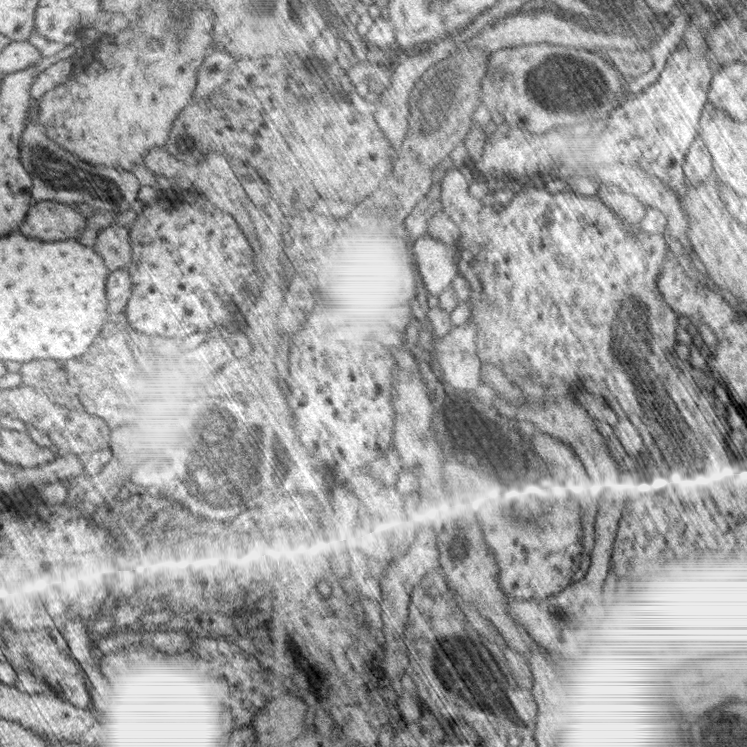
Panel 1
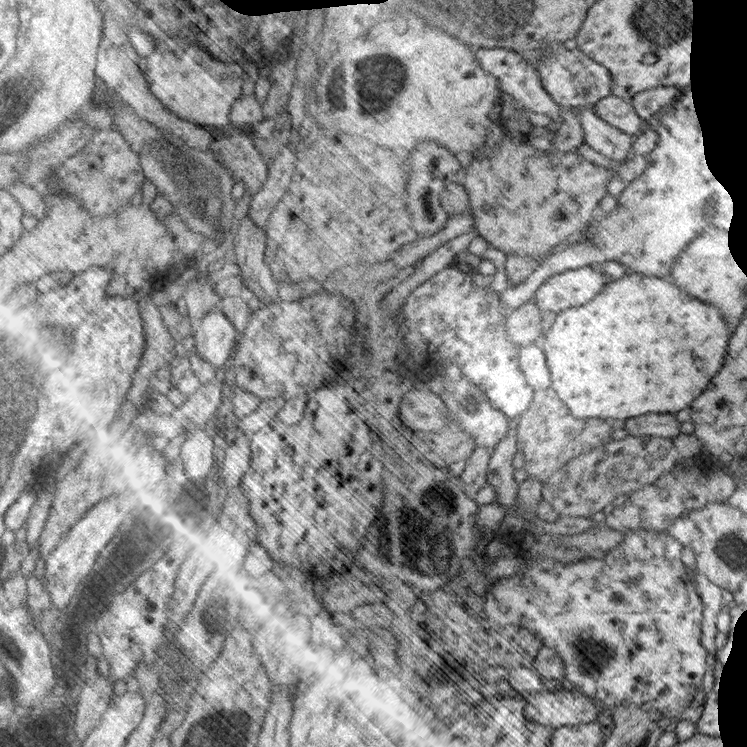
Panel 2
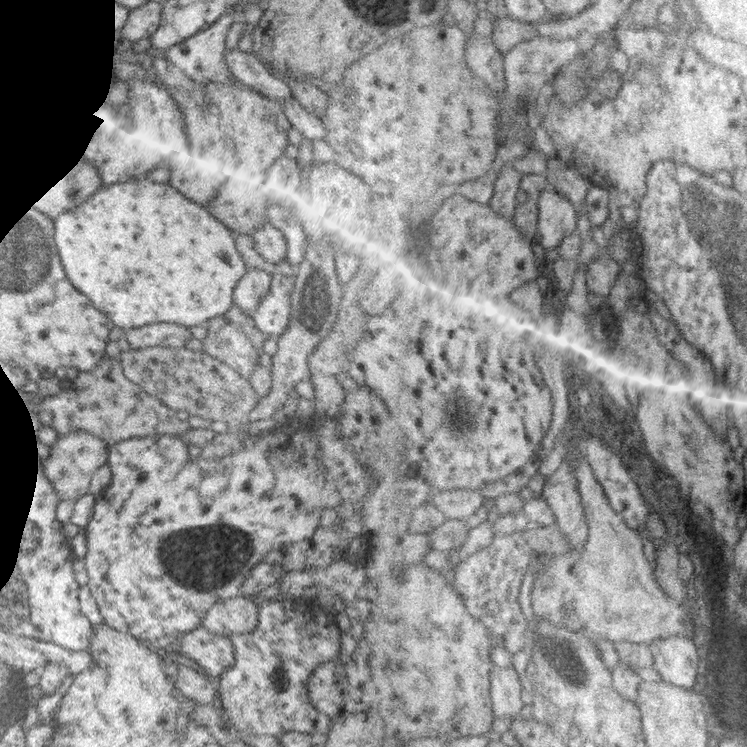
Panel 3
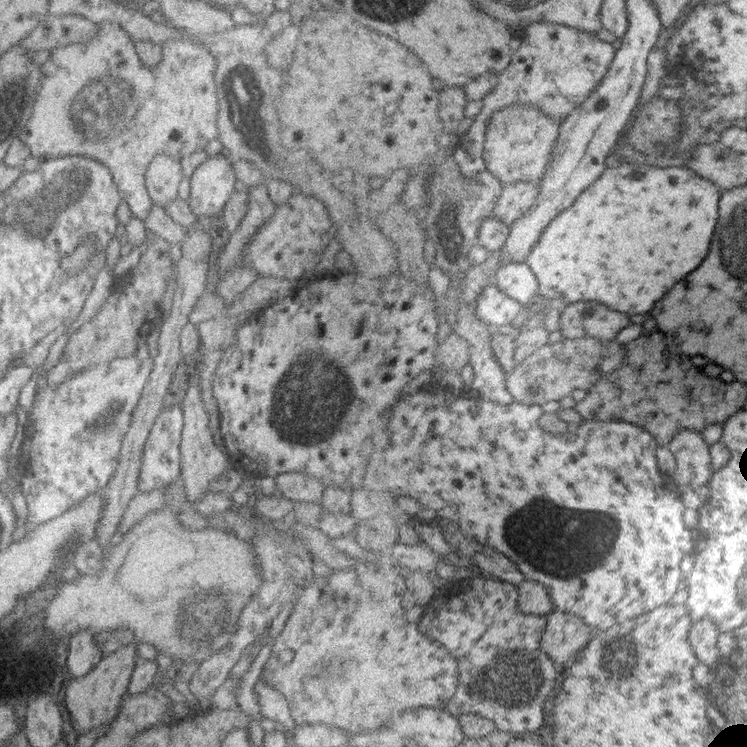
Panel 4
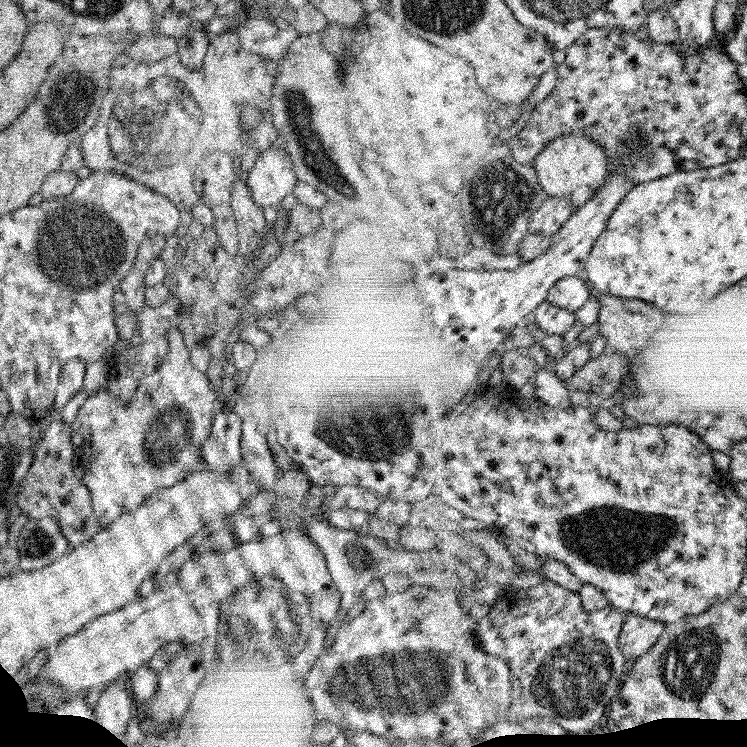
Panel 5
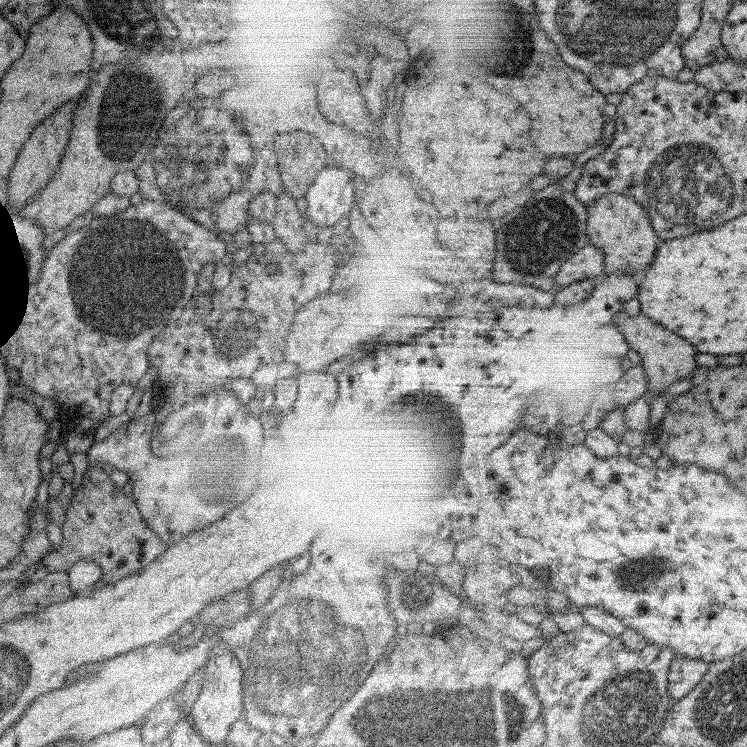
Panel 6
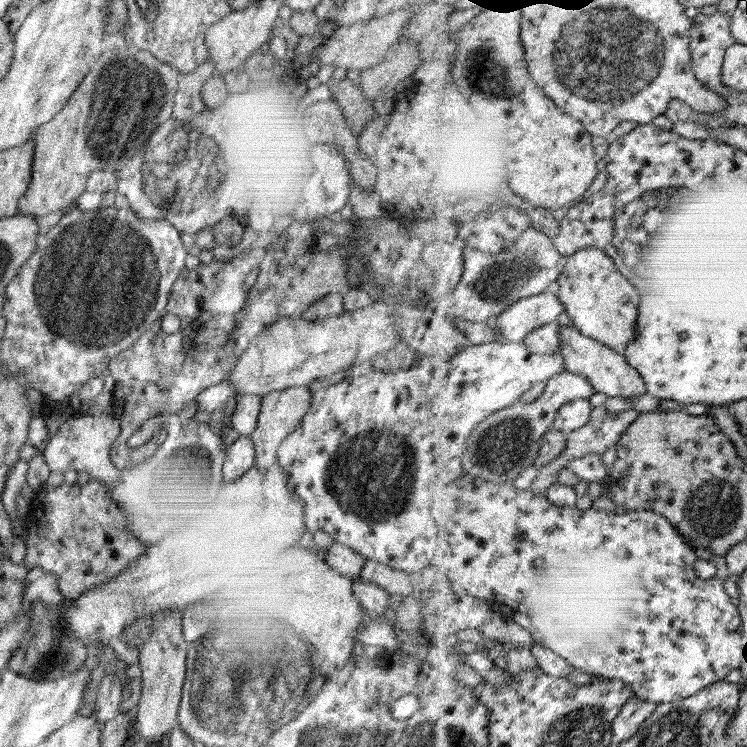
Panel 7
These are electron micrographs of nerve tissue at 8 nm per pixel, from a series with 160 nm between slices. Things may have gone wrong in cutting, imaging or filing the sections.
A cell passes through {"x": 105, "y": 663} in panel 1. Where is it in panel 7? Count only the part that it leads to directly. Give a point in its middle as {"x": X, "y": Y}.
{"x": 636, "y": 712}

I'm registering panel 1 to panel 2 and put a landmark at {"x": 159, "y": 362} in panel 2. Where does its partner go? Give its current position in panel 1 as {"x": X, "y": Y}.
{"x": 490, "y": 273}

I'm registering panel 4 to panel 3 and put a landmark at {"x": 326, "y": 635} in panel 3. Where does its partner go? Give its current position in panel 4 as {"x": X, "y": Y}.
{"x": 442, "y": 617}

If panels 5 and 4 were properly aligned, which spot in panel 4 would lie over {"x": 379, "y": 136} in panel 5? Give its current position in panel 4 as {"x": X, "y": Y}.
{"x": 327, "y": 128}

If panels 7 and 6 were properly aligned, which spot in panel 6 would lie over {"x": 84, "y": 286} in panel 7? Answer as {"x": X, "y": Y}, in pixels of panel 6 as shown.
{"x": 110, "y": 285}

